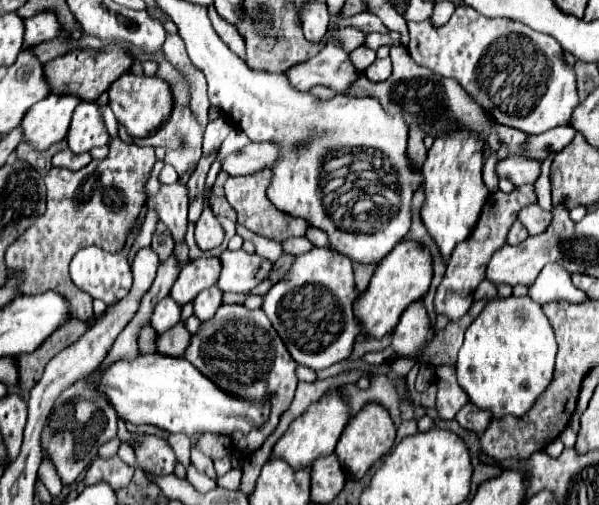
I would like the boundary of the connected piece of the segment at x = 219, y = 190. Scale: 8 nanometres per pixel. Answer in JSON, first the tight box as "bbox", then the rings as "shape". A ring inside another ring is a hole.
{"bbox":[209,170,237,220],"shape":[[[223,170],[217,174],[217,180],[215,180],[215,184],[213,184],[213,198],[209,198],[209,202],[211,202],[211,208],[213,208],[213,212],[215,212],[217,216],[227,216],[227,218],[235,220],[235,218],[237,218],[237,212],[229,206],[225,194],[223,194],[223,184],[225,184],[227,178],[229,178],[229,176],[225,176]]]}

